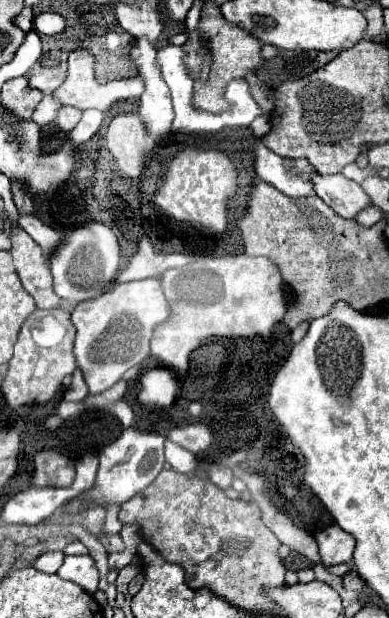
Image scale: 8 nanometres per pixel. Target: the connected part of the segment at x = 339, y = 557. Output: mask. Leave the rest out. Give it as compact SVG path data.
M330 525L324 531L320 531L316 535L316 543L318 543L324 567L352 561L352 551L356 541L354 537L350 537L350 533L346 533L344 529L338 529L338 525Z

